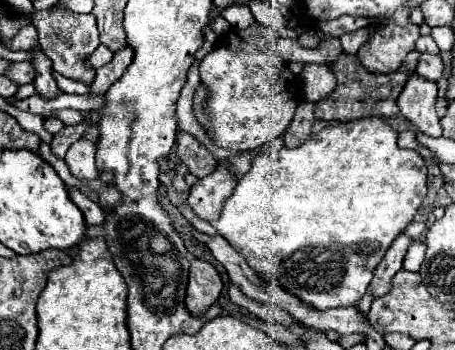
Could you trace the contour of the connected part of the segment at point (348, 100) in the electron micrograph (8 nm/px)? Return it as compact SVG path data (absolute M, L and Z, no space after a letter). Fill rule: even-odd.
M414 49L406 55L402 65L394 73L370 73L368 69L362 69L362 63L358 61L356 55L340 53L338 59L334 61L334 65L332 65L332 73L338 79L336 89L332 91L332 95L328 95L328 97L324 97L316 103L314 117L322 119L322 121L346 123L346 121L362 119L364 115L380 115L380 117L396 115L398 113L396 99L398 99L400 91L404 89L406 79L416 71L418 57L420 57L420 53ZM330 103L332 103L332 111L330 111Z

